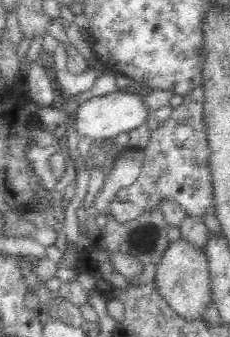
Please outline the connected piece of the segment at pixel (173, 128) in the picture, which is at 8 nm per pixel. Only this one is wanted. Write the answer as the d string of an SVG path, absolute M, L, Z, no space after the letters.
M199 85L182 98L181 104L174 108L169 118L159 121L158 127L152 128L148 143L142 150L145 158L141 172L135 182L119 187L106 206L108 214L112 215L116 222L129 222L129 220L137 218L137 215L143 214L145 210L149 210L149 207L158 208L161 197L173 197L183 207L185 216L197 214L203 219L209 207L213 207L212 186L209 178L210 170L208 169L210 150L206 136L204 136L204 121L202 120L203 103L202 87Z

